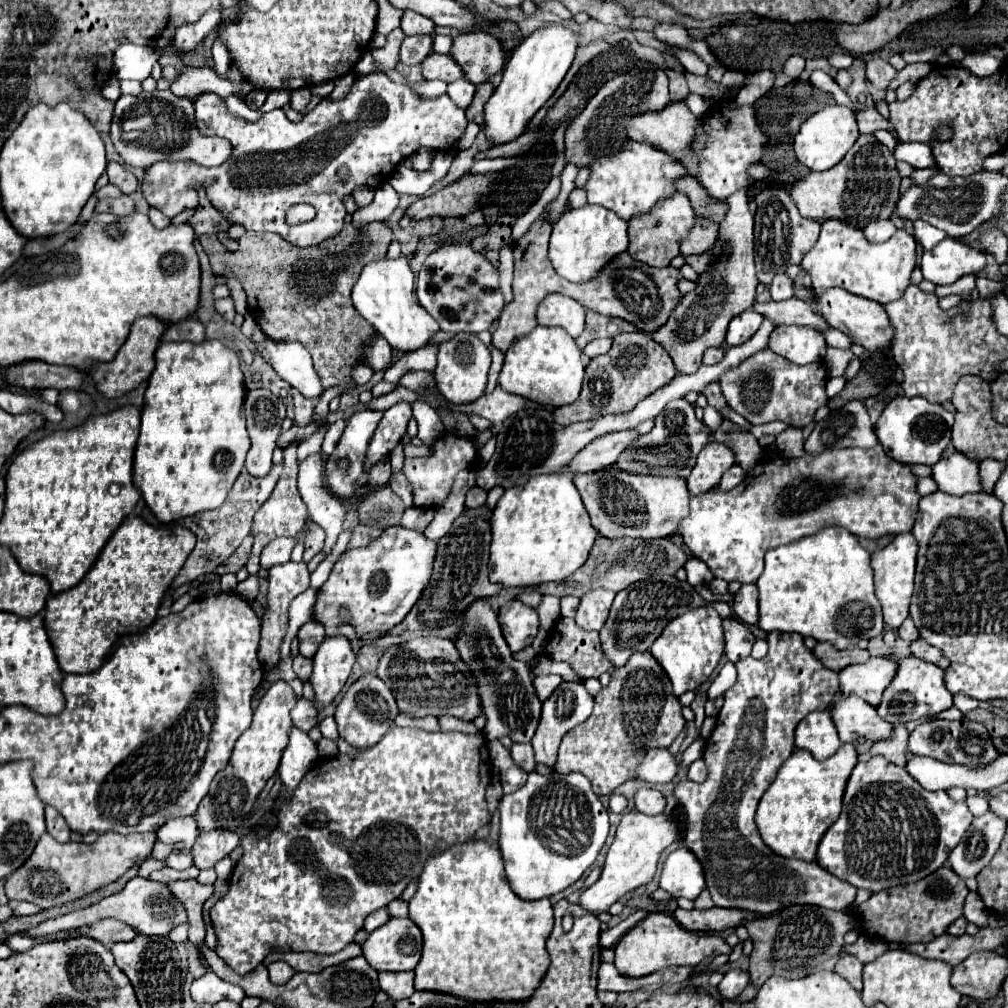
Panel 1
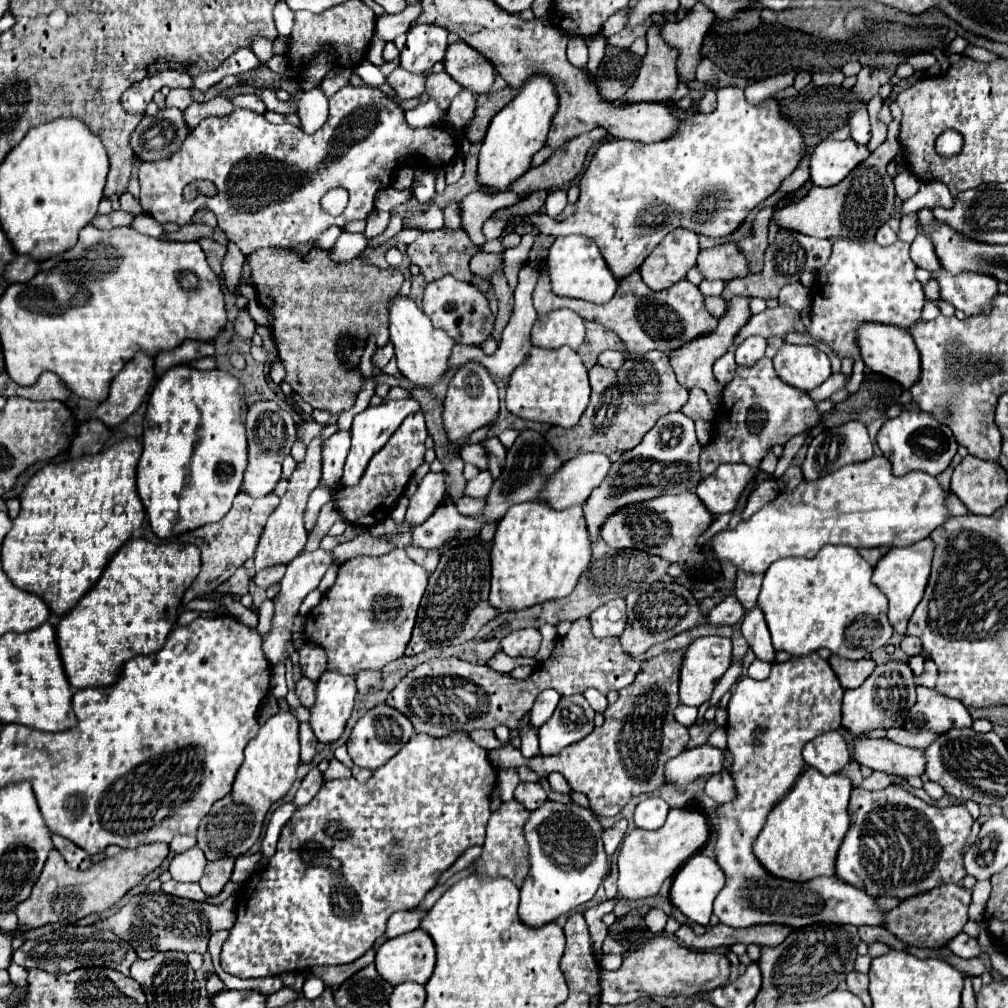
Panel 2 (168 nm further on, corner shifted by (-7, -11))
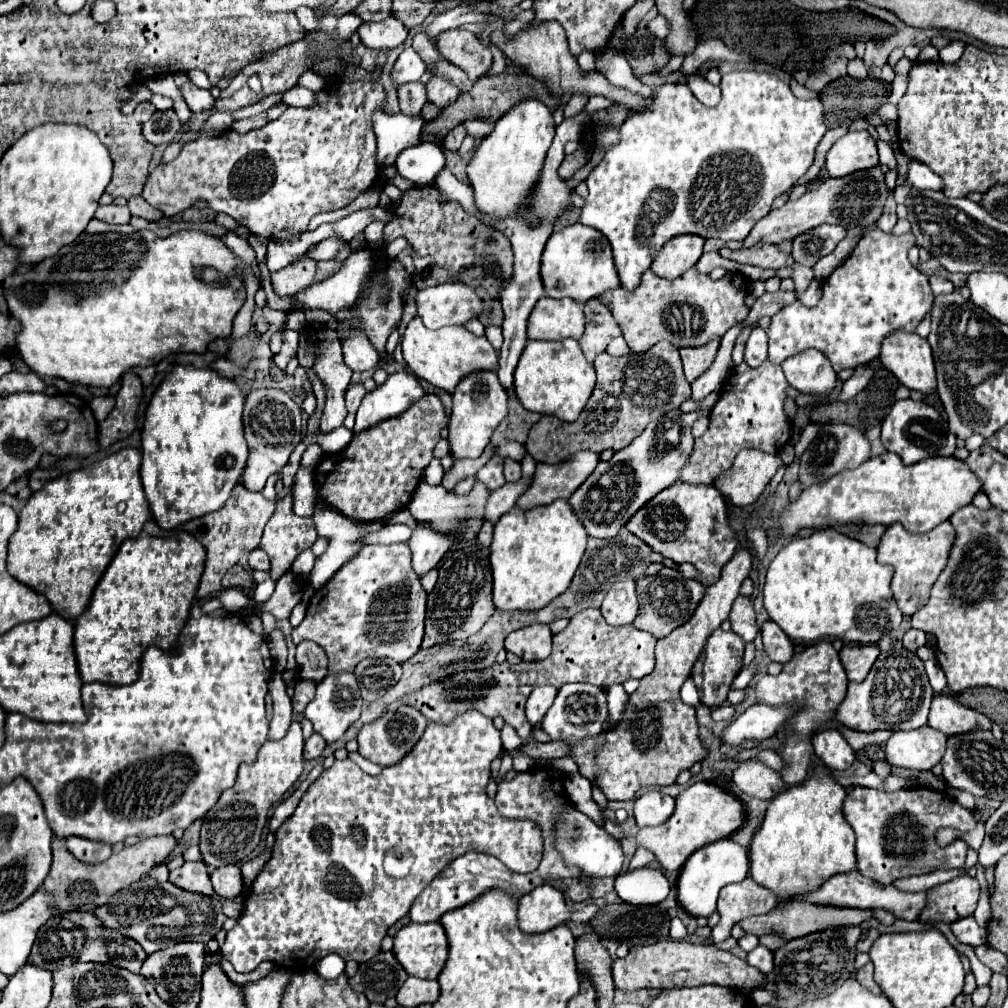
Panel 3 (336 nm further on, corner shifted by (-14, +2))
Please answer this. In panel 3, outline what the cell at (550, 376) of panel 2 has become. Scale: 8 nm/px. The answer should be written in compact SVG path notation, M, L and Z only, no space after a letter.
M574 338L562 342L530 340L520 356L514 372L514 390L526 410L552 414L564 422L572 422L584 410L596 382L594 366L584 358L584 352Z

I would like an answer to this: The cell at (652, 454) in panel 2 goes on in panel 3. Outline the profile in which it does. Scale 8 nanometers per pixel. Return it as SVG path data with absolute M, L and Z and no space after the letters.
M674 408L662 418L650 422L646 430L634 438L624 450L616 452L608 462L600 462L592 476L570 496L570 504L594 538L612 538L616 532L630 520L630 516L642 508L652 496L672 486L680 478L680 470L688 464L694 436L692 424L696 422L698 412L682 412Z

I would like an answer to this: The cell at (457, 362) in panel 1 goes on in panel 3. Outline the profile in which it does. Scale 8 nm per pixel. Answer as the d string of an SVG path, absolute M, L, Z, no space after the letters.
M478 370L464 376L452 394L452 416L448 424L452 458L478 458L488 446L494 428L506 416L508 416L508 394L504 392L496 372Z

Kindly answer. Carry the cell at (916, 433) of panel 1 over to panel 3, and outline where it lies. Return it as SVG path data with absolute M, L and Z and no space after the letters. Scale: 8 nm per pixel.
M908 398L898 400L882 422L882 444L886 450L898 454L904 464L916 464L930 456L952 456L956 450L956 434L950 432L948 422L932 406Z

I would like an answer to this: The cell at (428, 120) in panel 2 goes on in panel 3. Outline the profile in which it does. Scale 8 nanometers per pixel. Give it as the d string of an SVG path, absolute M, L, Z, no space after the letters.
M374 114L374 132L378 138L378 164L394 164L398 154L420 142L420 130L426 126L422 116L412 114Z

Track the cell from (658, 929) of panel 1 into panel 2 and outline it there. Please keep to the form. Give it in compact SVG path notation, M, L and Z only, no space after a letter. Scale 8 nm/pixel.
M657 935L645 947L629 953L617 971L601 971L601 1003L625 1005L645 995L695 995L727 985L729 961L721 953L699 953L683 947L673 935Z

